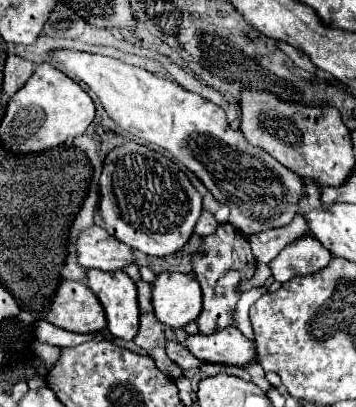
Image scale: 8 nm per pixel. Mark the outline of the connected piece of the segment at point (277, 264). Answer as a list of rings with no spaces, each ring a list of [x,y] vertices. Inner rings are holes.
[[[305,235],[295,243],[287,245],[275,259],[269,263],[275,281],[289,281],[299,275],[313,275],[331,263],[333,255],[327,251],[319,239]]]

